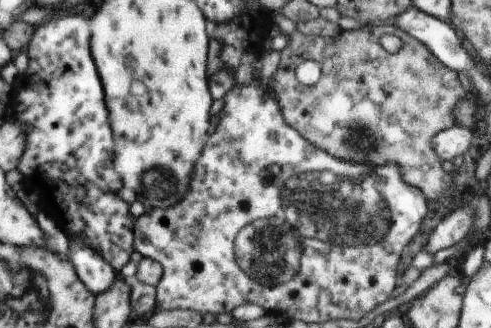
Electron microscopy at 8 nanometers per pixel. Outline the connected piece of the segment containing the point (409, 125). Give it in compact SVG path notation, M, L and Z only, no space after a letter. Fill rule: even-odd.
M390 20L376 26L361 25L358 30L340 30L331 38L303 35L294 31L288 37L286 48L279 54L279 65L272 74L269 89L285 122L297 130L302 138L334 158L346 162L370 162L374 166L394 162L400 170L400 178L408 186L418 188L426 200L446 198L446 194L450 194L450 170L446 170L446 162L434 154L432 136L454 125L454 106L473 95L470 90L466 91L466 78L462 78L462 74L444 66L428 47L400 30ZM382 34L393 34L401 40L396 53L388 53L380 47L378 38ZM326 46L335 48L330 57L323 56ZM304 60L313 60L322 66L320 79L315 85L307 86L298 82L298 64Z

